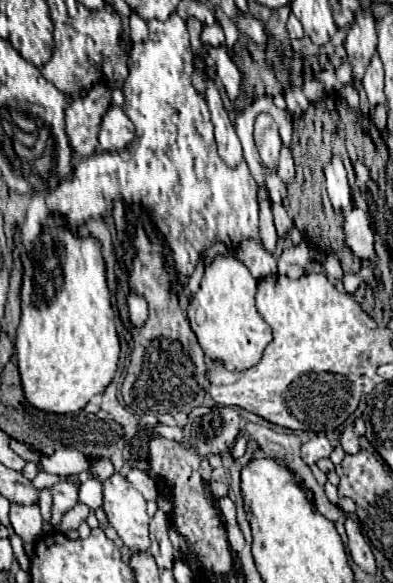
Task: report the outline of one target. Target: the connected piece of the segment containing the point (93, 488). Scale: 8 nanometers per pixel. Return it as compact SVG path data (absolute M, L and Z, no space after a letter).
M87 479L79 487L79 501L89 505L91 509L99 509L103 503L103 493L101 493L101 483L97 479Z

